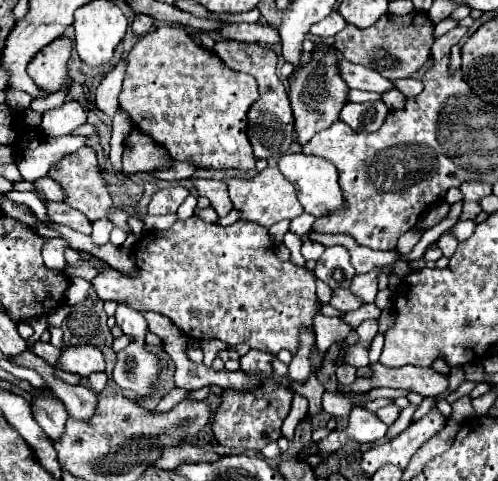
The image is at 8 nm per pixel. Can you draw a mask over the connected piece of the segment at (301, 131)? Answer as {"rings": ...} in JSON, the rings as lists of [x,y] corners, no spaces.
{"rings":[[[318,44],[316,50],[312,52],[312,60],[306,66],[302,66],[298,74],[290,76],[290,104],[292,104],[296,136],[300,144],[306,144],[316,132],[332,126],[338,120],[338,114],[346,104],[346,96],[348,96],[348,86],[344,84],[344,80],[340,80],[336,72],[336,56],[340,56],[340,52],[336,50],[332,56],[332,54],[324,54],[322,48],[324,46]]]}

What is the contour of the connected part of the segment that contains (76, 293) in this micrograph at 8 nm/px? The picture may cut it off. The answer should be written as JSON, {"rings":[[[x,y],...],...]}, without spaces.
{"rings":[[[74,278],[70,280],[70,288],[68,288],[68,294],[66,294],[66,304],[76,304],[76,302],[82,302],[86,298],[86,292],[90,288],[90,282],[82,280],[82,278]]]}

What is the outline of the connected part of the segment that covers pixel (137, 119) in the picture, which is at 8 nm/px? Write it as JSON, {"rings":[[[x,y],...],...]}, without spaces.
{"rings":[[[162,26],[144,34],[128,54],[120,108],[128,112],[132,124],[164,146],[174,160],[188,160],[202,170],[254,170],[256,158],[248,140],[248,108],[258,100],[258,82],[240,72],[232,72],[214,52],[198,46],[184,28]]]}

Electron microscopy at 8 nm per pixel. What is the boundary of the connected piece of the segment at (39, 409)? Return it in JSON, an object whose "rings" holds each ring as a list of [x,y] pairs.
{"rings":[[[38,396],[34,398],[32,412],[34,412],[34,420],[44,428],[44,432],[52,440],[60,440],[68,420],[68,412],[64,404],[52,396]]]}

